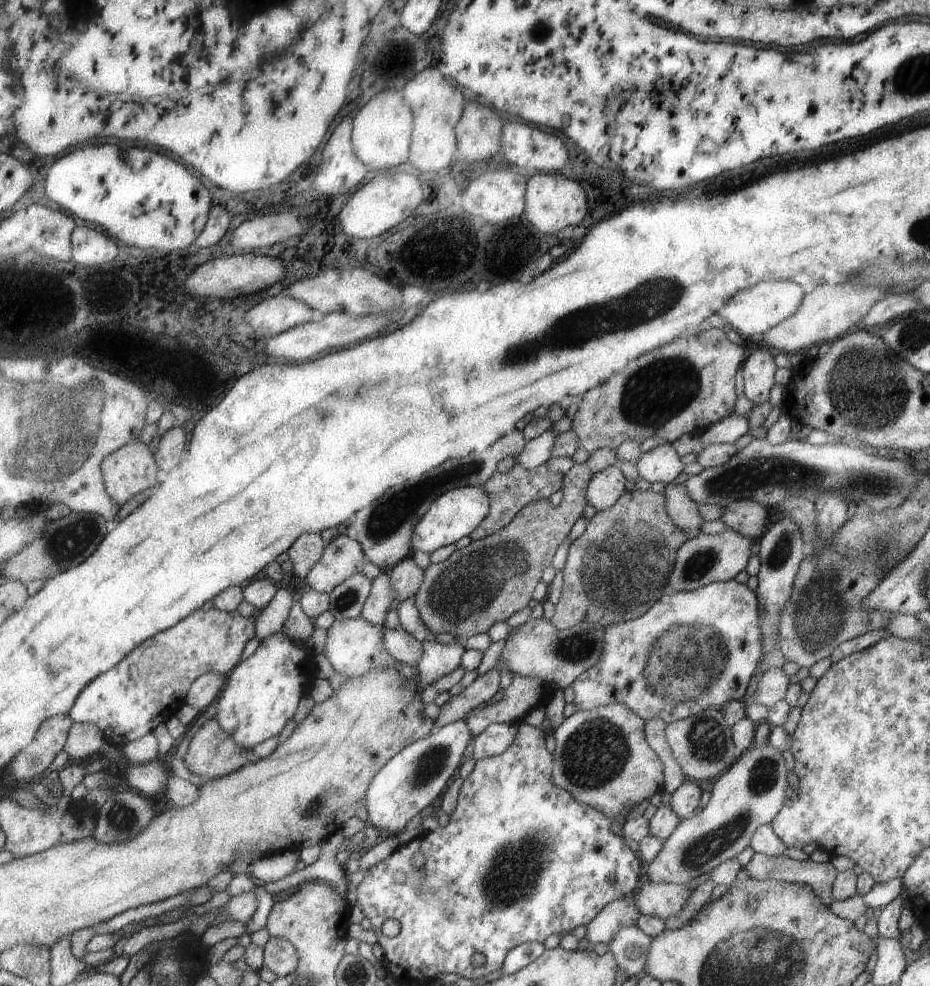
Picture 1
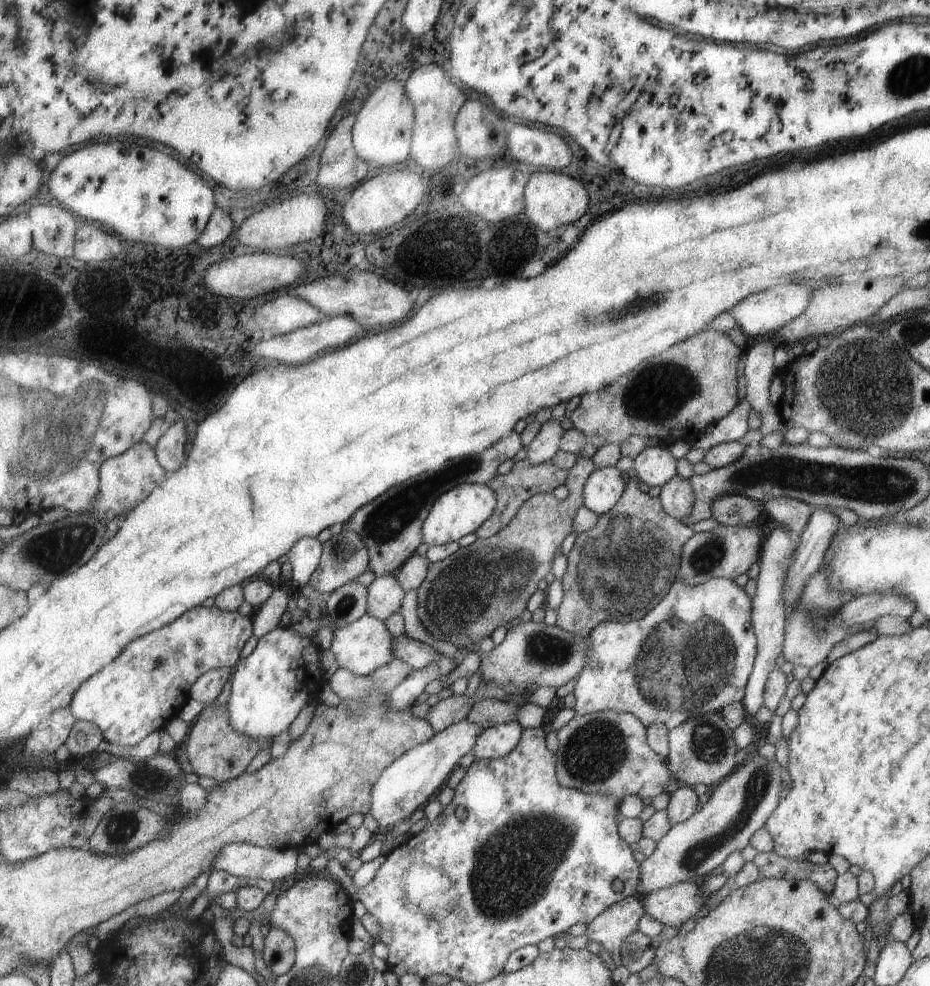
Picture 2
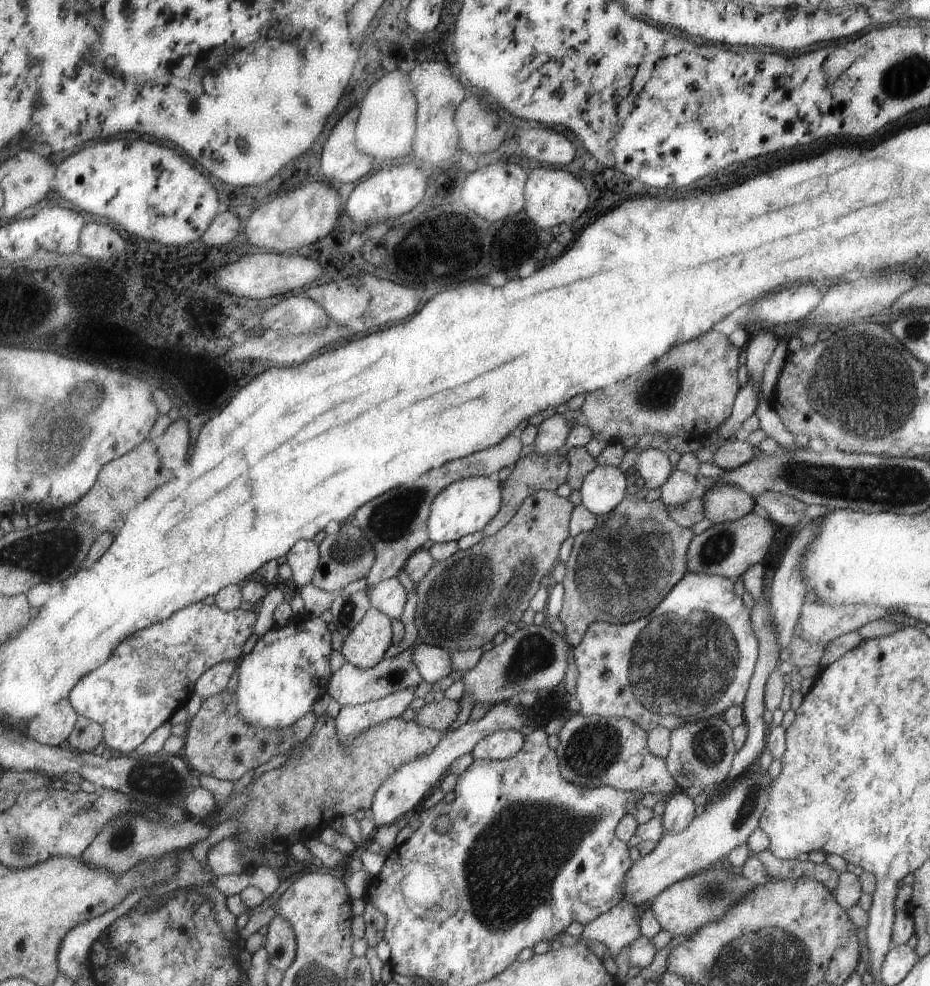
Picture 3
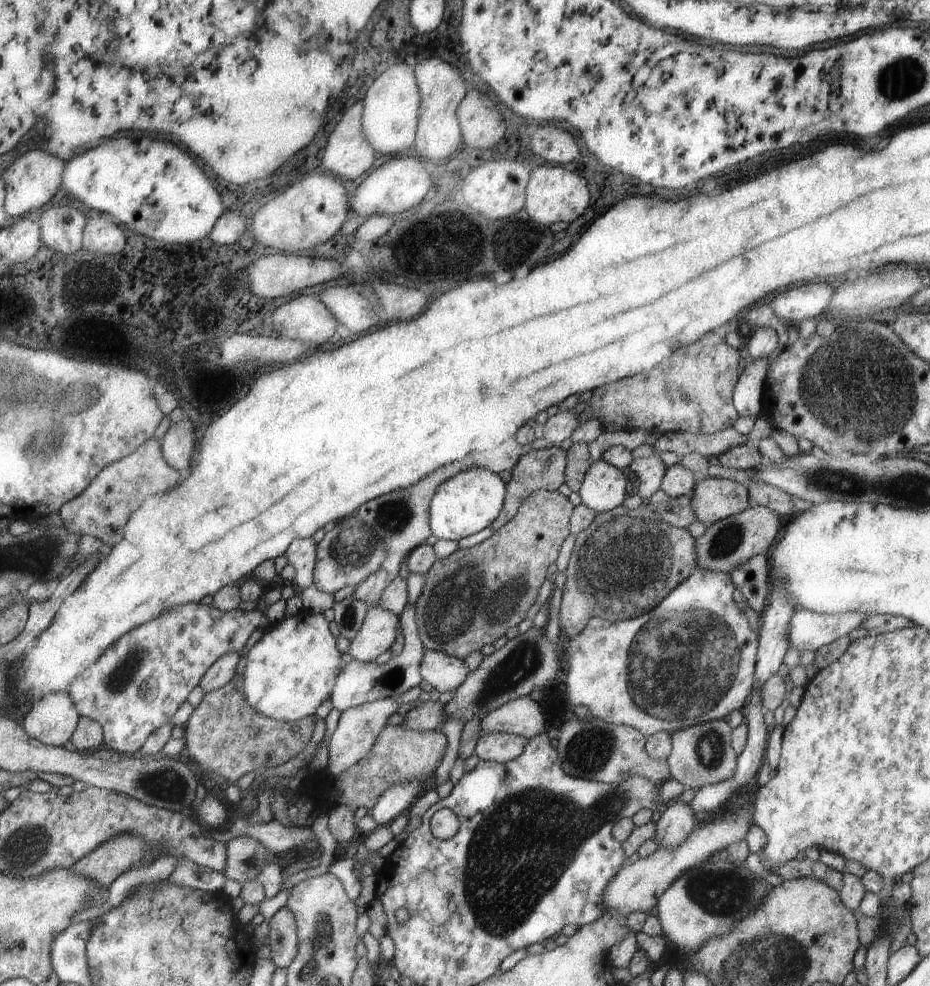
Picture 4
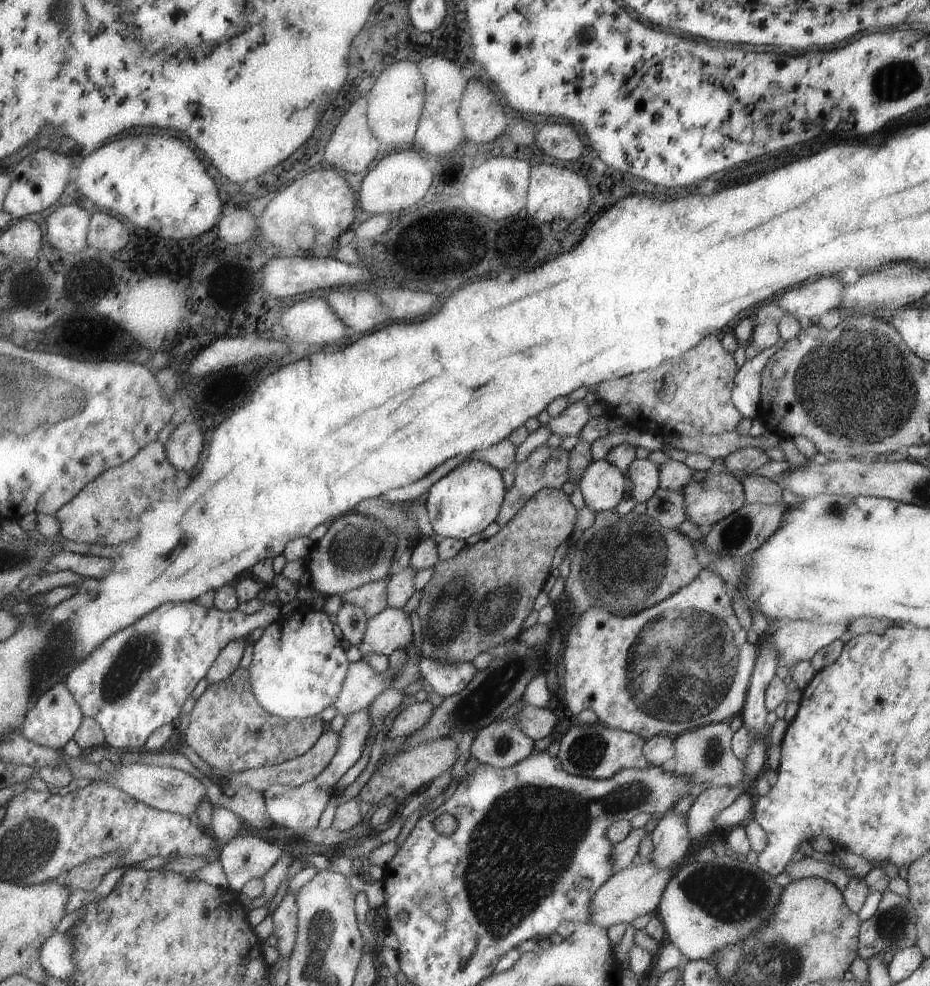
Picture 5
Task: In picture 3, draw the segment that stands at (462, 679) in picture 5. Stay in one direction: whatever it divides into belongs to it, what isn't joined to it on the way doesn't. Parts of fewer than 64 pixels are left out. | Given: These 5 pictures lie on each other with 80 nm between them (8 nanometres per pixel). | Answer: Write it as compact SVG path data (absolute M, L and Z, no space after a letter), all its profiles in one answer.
M420 642L413 644L411 660L413 660L422 681L431 685L441 678L453 674L453 670L456 670L454 663L447 656L446 649L431 644Z

